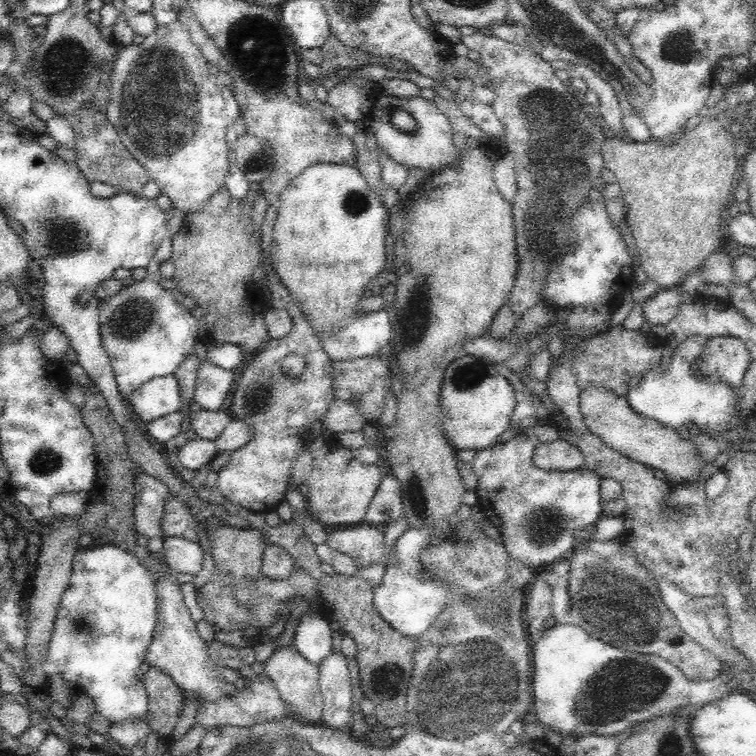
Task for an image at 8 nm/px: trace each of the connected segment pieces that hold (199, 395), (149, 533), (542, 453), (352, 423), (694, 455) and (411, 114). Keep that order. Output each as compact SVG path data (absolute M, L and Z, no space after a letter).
M206 358L198 368L195 403L204 410L223 410L234 388L234 372L224 370Z
M142 471L134 475L134 494L137 533L146 536L147 539L154 536L164 539L161 520L166 500L170 496L168 486Z
M559 438L552 442L539 444L531 461L536 468L561 470L562 472L585 466L582 451L576 445Z
M334 400L334 404L330 404L328 410L322 422L333 434L362 431L364 425L368 423L357 408L345 400Z
M590 386L581 390L579 408L585 428L597 434L606 446L649 466L668 482L691 482L694 474L702 474L706 462L700 457L696 444L681 438L676 429L635 412L626 394L618 396L603 386Z
M379 92L372 110L372 133L377 146L394 162L411 170L420 168L426 174L438 174L442 169L457 167L460 155L454 146L454 128L446 115L438 111L432 100L421 96L402 98Z

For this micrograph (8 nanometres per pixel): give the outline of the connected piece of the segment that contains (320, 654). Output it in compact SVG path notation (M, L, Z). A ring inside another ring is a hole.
M307 610L301 616L293 644L306 661L320 665L332 652L333 632L331 621L314 611Z

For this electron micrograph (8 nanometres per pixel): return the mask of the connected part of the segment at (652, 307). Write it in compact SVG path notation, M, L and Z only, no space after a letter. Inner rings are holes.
M678 288L659 289L655 295L652 295L645 301L642 301L645 321L650 324L668 324L680 308L680 295Z

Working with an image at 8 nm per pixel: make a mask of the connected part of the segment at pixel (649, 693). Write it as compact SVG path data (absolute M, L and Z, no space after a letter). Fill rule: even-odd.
M556 623L534 644L532 658L535 669L533 680L533 702L531 709L537 722L549 727L550 730L572 736L614 736L631 729L635 724L652 720L656 716L666 716L670 712L684 707L701 706L724 698L736 690L728 688L729 678L725 673L707 681L692 681L686 678L674 664L656 656L640 654L636 651L618 650L610 643L592 638L574 624Z

